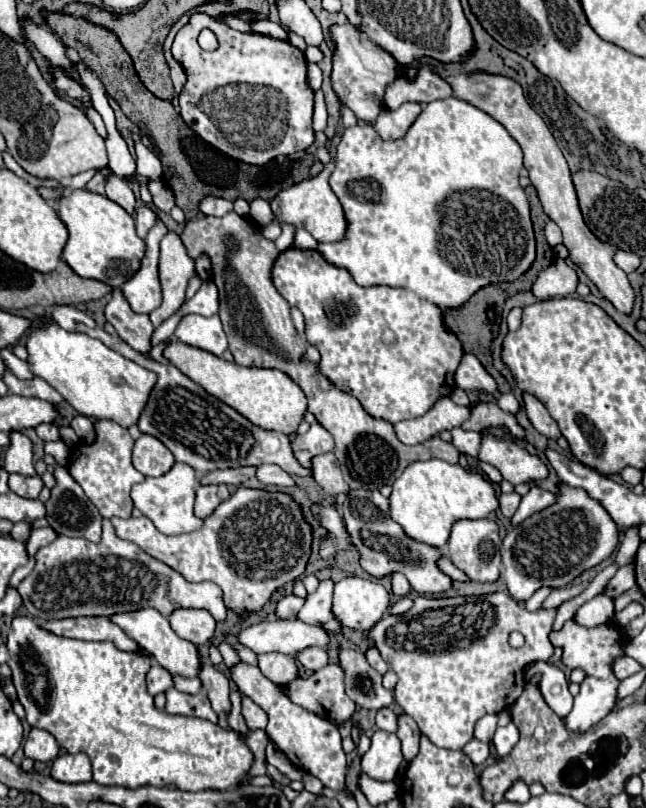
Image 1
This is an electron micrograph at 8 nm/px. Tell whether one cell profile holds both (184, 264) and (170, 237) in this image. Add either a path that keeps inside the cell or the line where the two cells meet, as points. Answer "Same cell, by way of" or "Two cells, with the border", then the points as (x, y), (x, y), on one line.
Same cell, by way of (176, 251)

